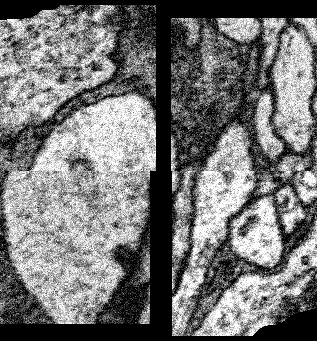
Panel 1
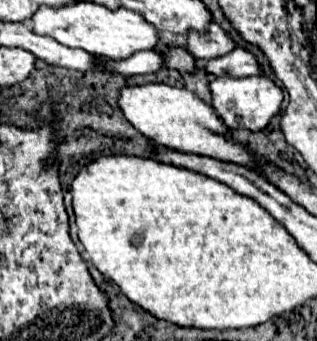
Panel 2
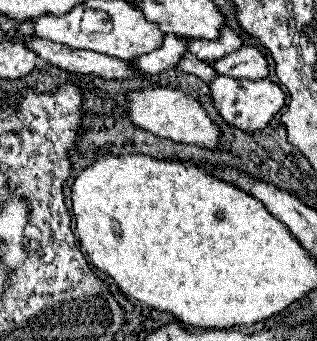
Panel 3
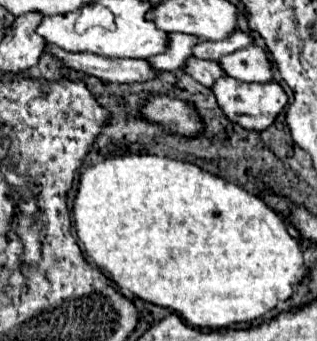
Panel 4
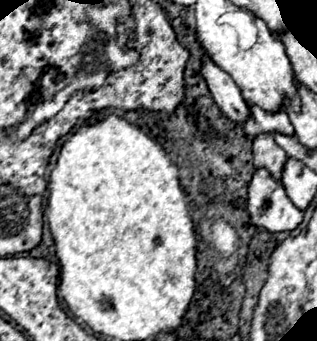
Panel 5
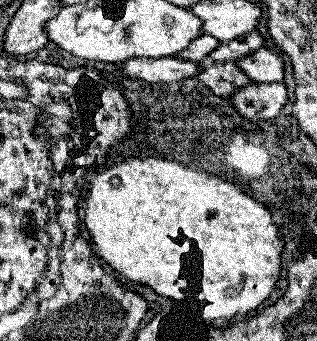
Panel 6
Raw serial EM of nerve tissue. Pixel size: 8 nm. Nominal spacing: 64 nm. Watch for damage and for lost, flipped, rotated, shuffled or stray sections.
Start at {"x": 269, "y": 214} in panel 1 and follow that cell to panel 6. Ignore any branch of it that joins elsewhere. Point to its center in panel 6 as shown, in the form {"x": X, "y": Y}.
{"x": 257, "y": 102}

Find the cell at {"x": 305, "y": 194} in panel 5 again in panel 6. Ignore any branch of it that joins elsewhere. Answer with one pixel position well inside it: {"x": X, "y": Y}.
{"x": 264, "y": 66}

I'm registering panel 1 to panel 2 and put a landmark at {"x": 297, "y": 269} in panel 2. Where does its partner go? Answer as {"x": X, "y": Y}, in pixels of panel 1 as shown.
{"x": 83, "y": 309}

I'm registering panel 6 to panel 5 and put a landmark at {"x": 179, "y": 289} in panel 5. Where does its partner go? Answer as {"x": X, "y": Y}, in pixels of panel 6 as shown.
{"x": 265, "y": 226}

